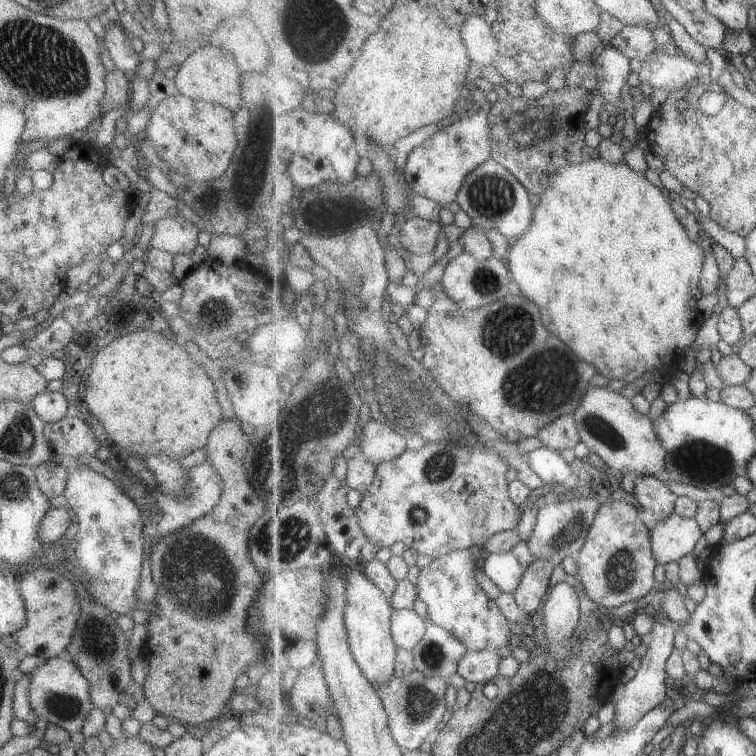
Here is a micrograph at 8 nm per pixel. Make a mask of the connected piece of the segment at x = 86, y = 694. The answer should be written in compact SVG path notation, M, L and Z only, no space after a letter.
M67 656L50 657L44 665L25 674L30 680L29 702L37 718L60 726L69 733L81 732L88 712L94 707L90 700L90 684L76 663Z

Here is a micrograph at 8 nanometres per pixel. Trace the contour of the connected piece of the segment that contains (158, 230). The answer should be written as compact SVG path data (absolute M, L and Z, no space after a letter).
M162 218L154 224L148 247L165 250L172 255L189 255L198 246L198 228L184 218Z

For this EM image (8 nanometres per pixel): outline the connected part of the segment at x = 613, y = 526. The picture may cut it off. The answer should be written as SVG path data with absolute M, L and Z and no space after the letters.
M609 500L600 508L588 540L576 557L582 582L598 604L618 608L654 590L658 584L656 568L661 562L656 558L651 525L646 514L630 502Z

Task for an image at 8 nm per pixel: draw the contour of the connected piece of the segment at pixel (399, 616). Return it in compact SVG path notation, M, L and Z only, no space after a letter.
M411 608L395 609L393 617L395 641L400 649L414 650L428 632L429 623Z

